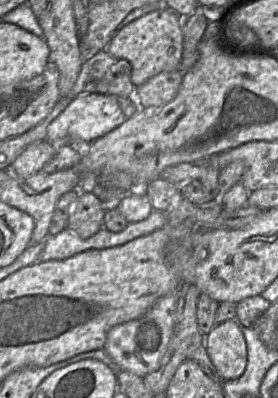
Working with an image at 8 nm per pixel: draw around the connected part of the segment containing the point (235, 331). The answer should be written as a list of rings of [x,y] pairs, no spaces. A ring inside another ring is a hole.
[[[236,320],[217,323],[205,335],[207,354],[222,380],[240,377],[247,363],[247,348],[242,327]]]

